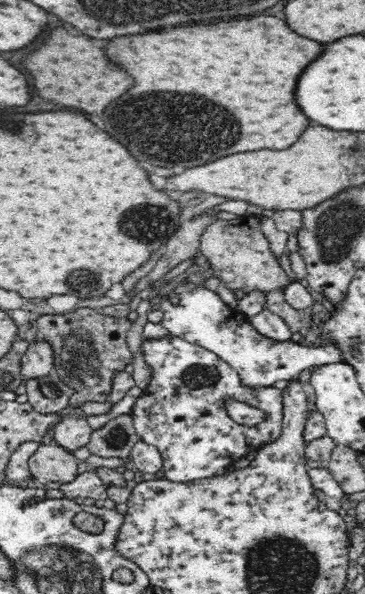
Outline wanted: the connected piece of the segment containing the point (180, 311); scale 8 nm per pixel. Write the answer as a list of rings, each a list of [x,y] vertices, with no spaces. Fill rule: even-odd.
[[[176,285],[174,291],[157,301],[157,306],[162,311],[162,320],[159,323],[170,334],[215,353],[234,368],[242,384],[254,389],[273,386],[282,379],[294,380],[308,367],[343,361],[340,350],[332,344],[308,347],[291,339],[278,342],[263,336],[250,324],[250,317],[238,307],[226,305],[215,291],[206,289],[203,285]],[[168,297],[178,297],[178,304],[172,304]]]

